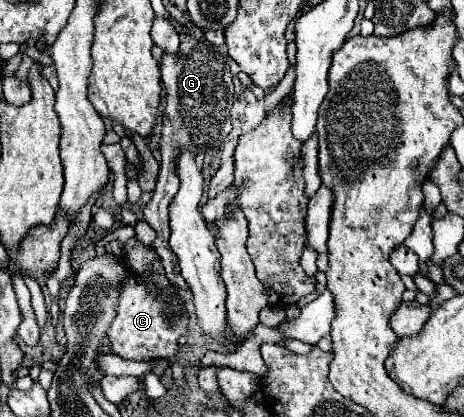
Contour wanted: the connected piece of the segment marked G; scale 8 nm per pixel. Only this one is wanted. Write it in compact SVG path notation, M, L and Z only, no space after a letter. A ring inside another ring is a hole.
M189 33L181 35L181 49L177 57L163 55L161 61L161 81L165 85L165 109L161 123L161 169L157 187L153 191L151 201L143 209L143 219L157 231L157 239L153 241L153 249L163 261L167 279L181 291L187 291L189 285L181 277L177 255L169 247L169 215L167 207L175 193L179 191L177 177L177 157L183 149L187 149L193 157L201 155L203 149L213 149L223 141L231 141L233 137L233 93L237 93L235 77L229 73L225 55L207 41L197 41Z

